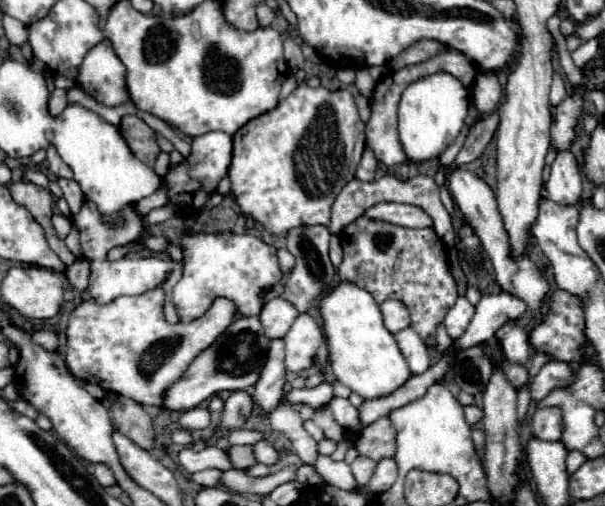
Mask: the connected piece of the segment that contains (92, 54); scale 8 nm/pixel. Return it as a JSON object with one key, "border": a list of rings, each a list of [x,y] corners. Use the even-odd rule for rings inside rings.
{"border":[[[101,41],[85,55],[75,83],[95,101],[107,107],[117,107],[129,101],[125,73],[125,65],[115,55],[113,45]]]}

